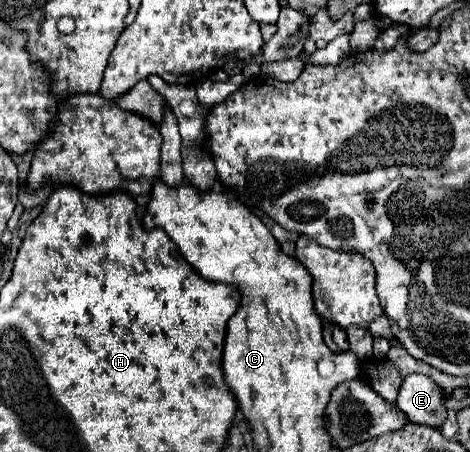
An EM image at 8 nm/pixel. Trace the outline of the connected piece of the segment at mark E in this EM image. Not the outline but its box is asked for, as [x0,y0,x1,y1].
[397,374,447,428]

